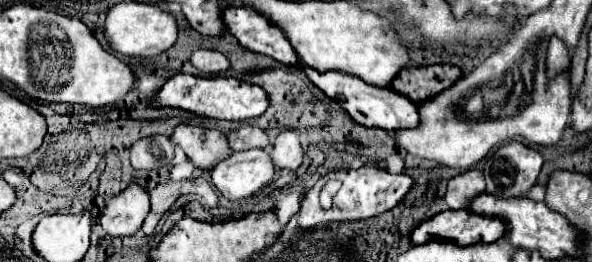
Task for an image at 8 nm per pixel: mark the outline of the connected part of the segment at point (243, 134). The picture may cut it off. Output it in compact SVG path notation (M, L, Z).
M246 125L246 127L234 129L228 135L228 143L230 143L232 151L246 151L246 149L254 149L254 147L266 149L268 147L268 135L260 127Z

